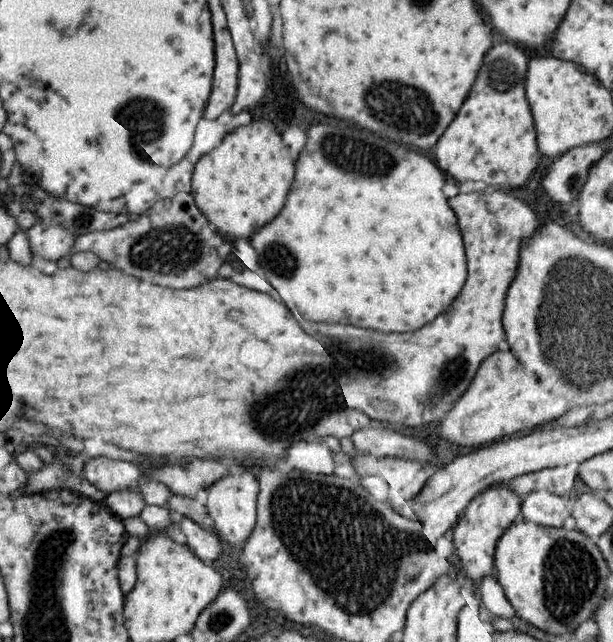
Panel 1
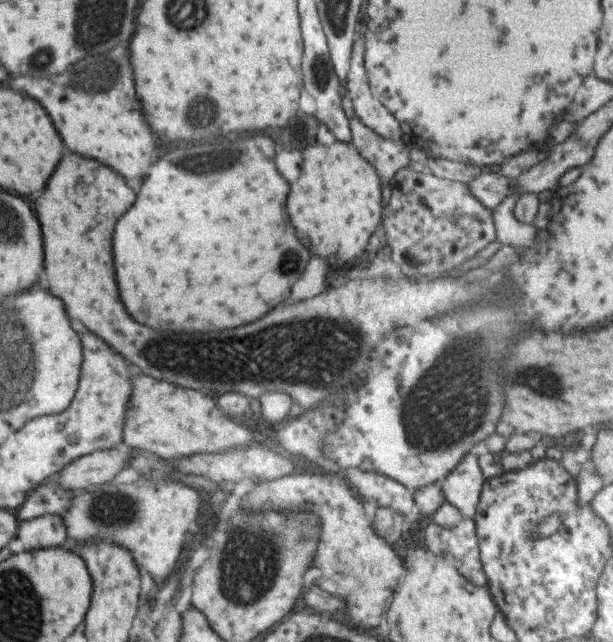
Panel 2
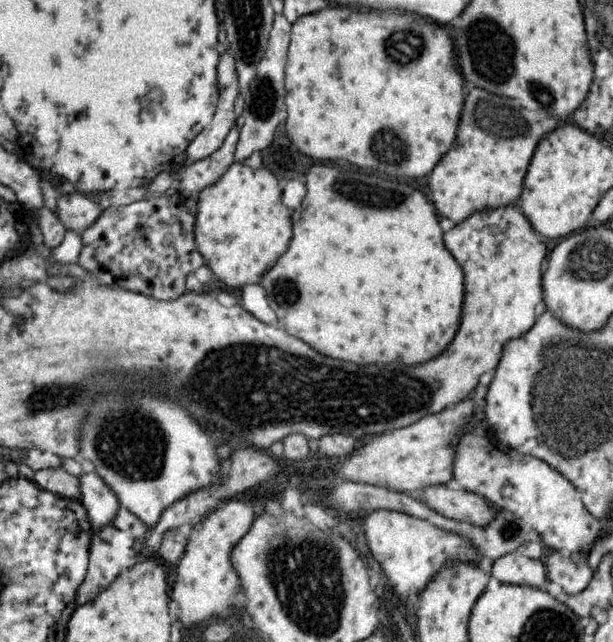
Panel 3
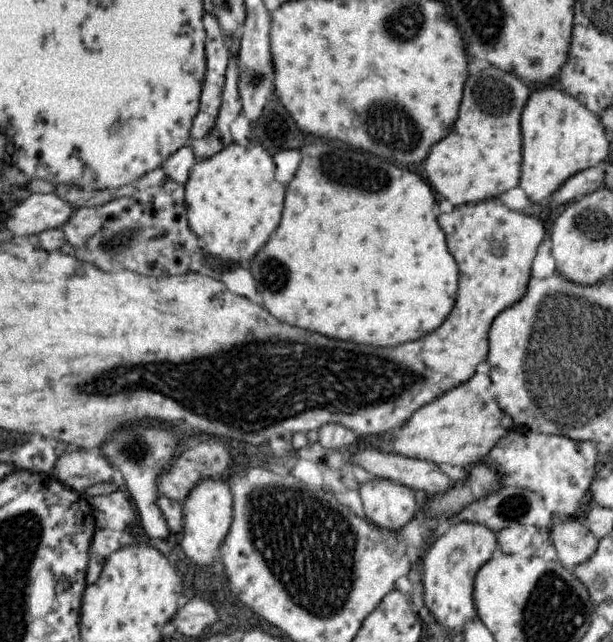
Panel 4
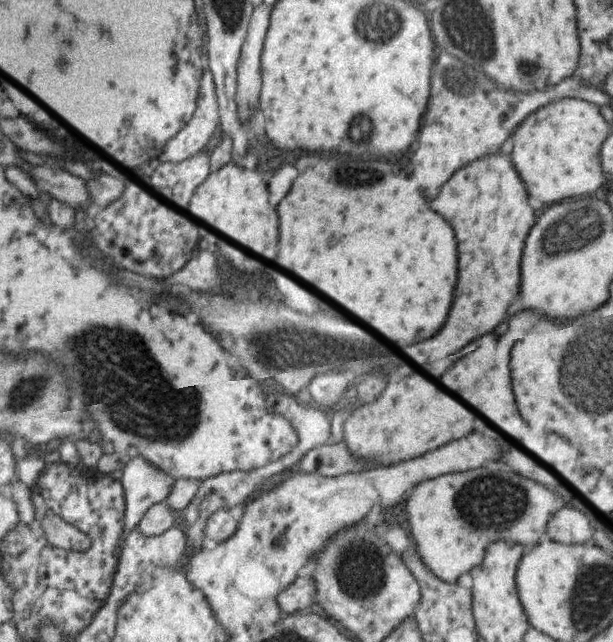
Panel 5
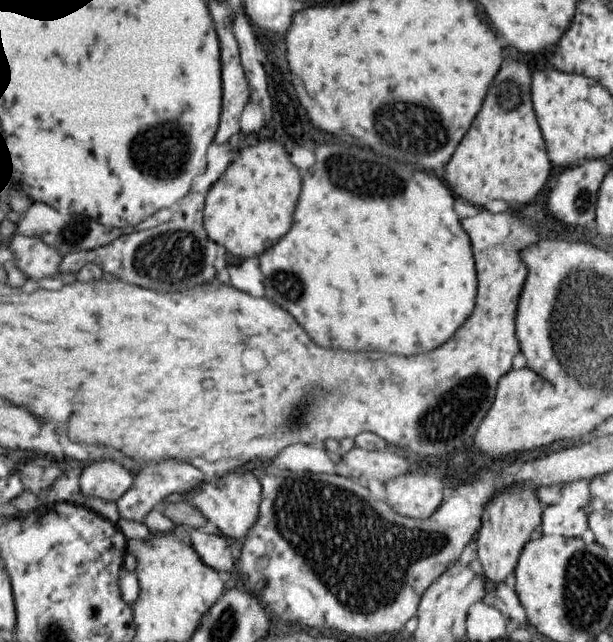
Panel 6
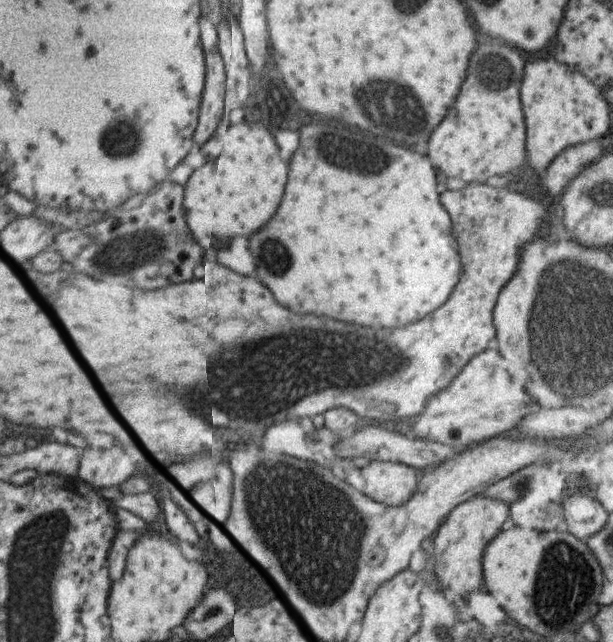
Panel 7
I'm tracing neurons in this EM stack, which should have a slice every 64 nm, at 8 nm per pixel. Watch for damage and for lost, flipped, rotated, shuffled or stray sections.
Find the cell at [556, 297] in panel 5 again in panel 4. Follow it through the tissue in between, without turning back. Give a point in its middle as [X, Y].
[592, 236]

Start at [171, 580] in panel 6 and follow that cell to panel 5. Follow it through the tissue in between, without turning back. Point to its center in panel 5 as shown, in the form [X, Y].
[164, 627]

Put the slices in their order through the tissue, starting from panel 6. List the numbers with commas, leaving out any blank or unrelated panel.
6, 1, 7, 4, 3, 2, 5

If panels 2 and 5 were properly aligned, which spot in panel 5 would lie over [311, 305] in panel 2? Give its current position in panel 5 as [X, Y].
[272, 303]

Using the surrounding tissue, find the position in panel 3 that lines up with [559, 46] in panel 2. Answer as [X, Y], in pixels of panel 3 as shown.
[28, 64]

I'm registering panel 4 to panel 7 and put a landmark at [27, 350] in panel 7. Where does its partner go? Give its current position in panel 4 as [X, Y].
[3, 349]

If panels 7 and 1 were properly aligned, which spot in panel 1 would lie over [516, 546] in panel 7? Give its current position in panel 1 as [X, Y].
[529, 546]

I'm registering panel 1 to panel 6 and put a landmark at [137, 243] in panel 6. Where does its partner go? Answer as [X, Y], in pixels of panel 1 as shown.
[140, 234]

